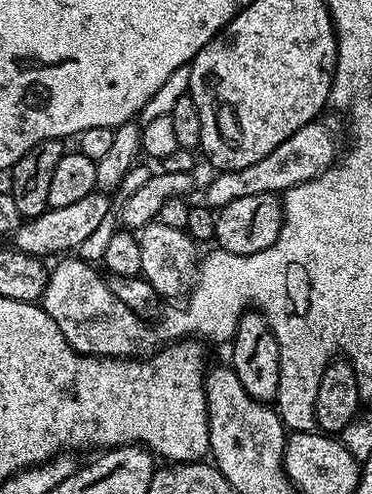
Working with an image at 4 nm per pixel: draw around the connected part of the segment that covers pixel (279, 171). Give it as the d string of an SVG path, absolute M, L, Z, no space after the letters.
M324 121L307 123L293 137L281 141L269 157L261 157L257 165L245 165L245 169L236 171L220 171L214 177L215 180L207 187L206 206L218 209L229 205L229 201L237 201L240 197L253 197L257 193L269 193L270 195L287 191L293 185L301 185L310 179L316 179L321 173L325 173L340 158L339 139L335 131Z

